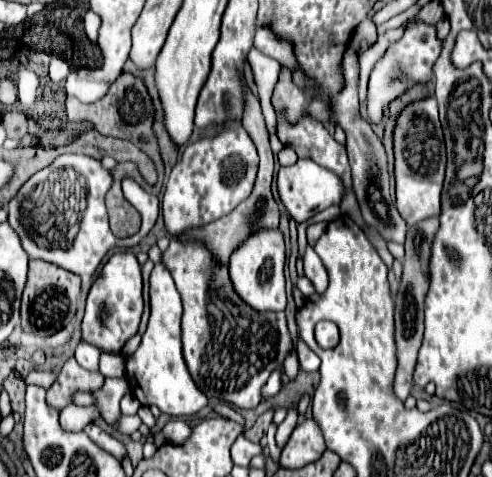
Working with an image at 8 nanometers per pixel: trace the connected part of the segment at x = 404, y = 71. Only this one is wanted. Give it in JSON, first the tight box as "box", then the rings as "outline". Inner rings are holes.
{"box":[367,23,441,123],"outline":[[[409,23],[405,29],[405,35],[401,41],[393,43],[383,59],[375,65],[371,79],[369,79],[369,101],[367,101],[367,111],[371,121],[379,123],[383,119],[383,109],[391,99],[401,95],[405,89],[409,89],[413,83],[427,83],[433,79],[433,63],[437,61],[441,53],[441,41],[435,35],[433,25],[425,23]]]}

